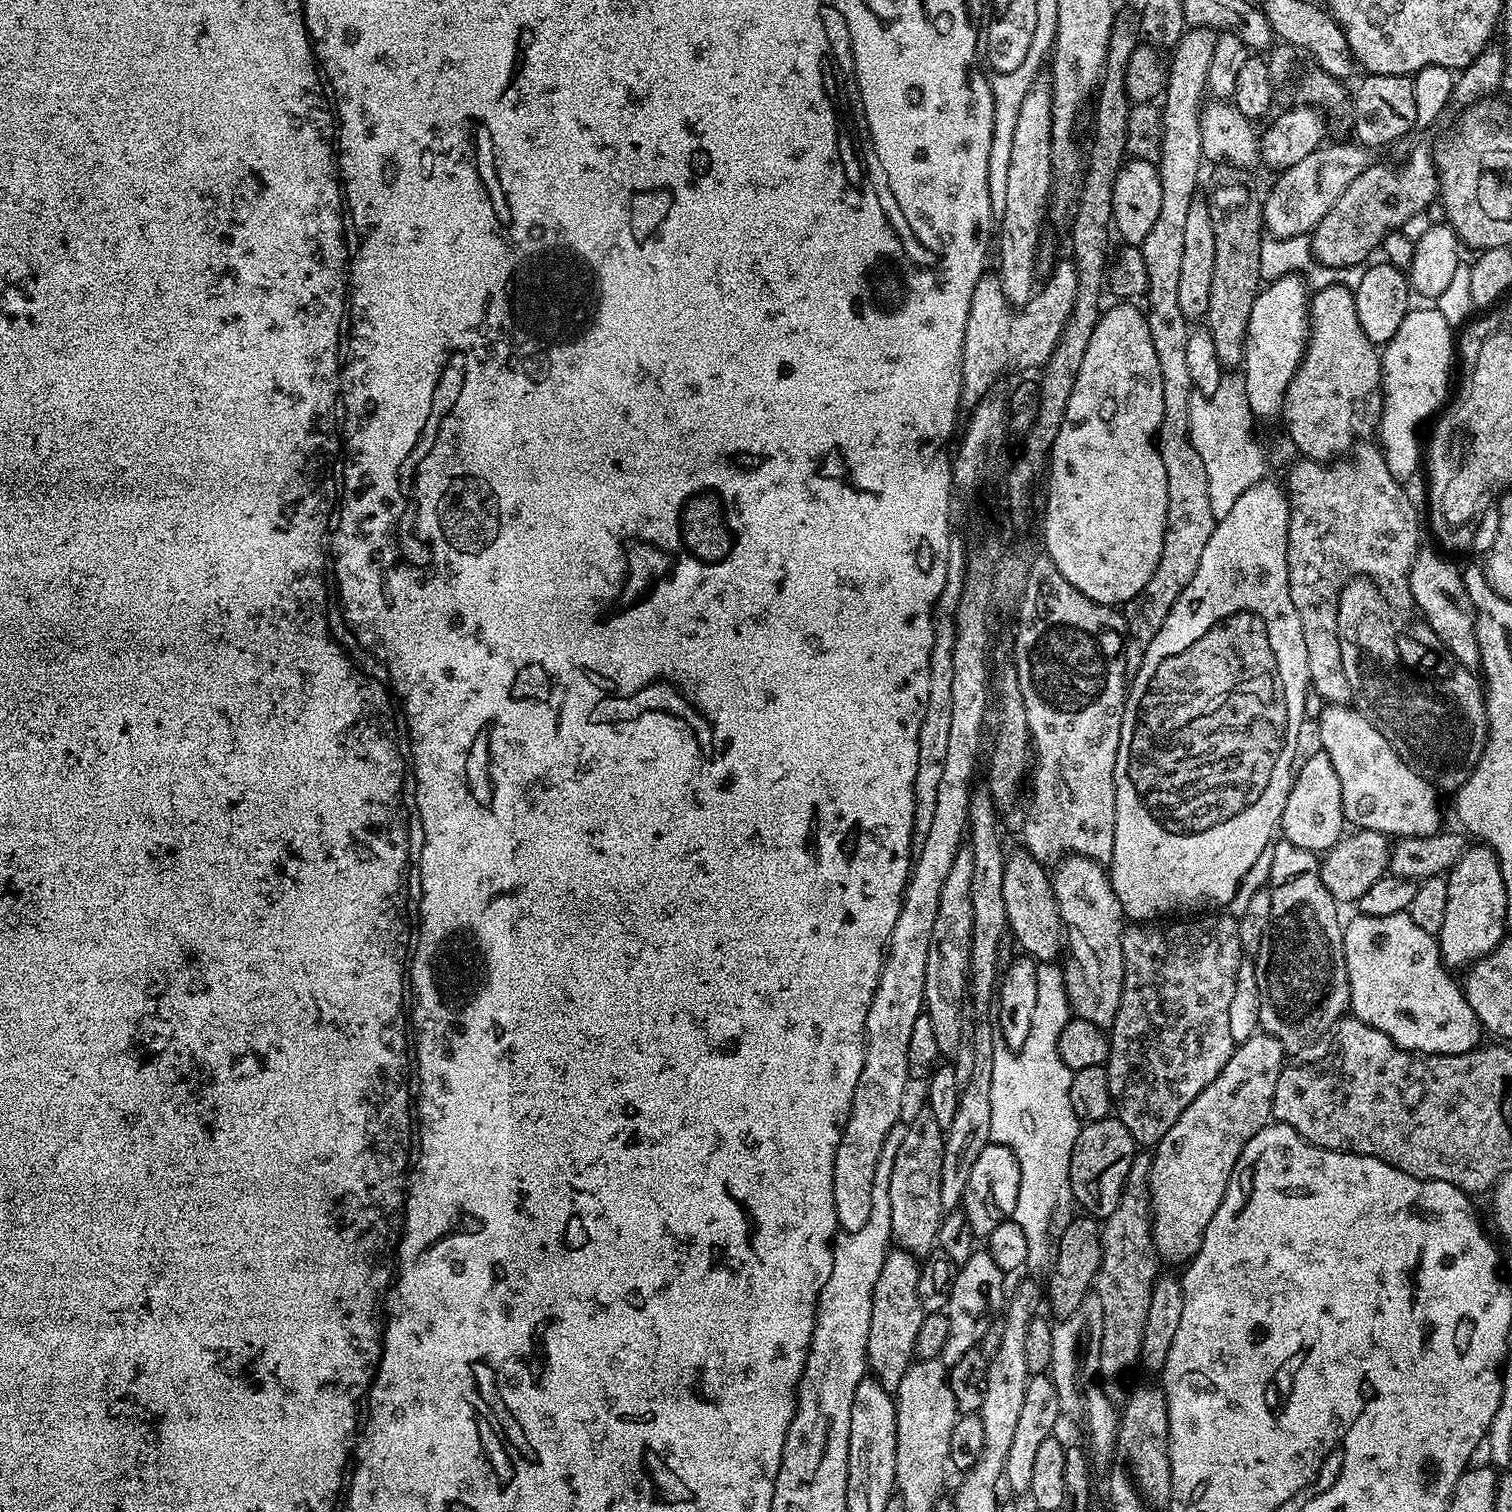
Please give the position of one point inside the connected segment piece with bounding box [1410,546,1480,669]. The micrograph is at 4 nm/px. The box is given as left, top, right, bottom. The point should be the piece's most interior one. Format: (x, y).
(1438, 589)

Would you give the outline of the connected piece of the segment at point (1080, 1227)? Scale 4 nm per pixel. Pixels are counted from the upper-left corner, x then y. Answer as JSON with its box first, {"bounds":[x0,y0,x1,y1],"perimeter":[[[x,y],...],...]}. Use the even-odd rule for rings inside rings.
{"bounds":[1046,1214,1102,1318],"perimeter":[[[1079,1214],[1064,1229],[1059,1229],[1058,1239],[1055,1241],[1054,1259],[1050,1264],[1048,1288],[1046,1284],[1046,1304],[1052,1307],[1056,1318],[1072,1318],[1077,1315],[1080,1303],[1089,1299],[1090,1289],[1093,1287],[1096,1271],[1100,1269],[1102,1245],[1100,1245],[1101,1225],[1087,1214]]]}

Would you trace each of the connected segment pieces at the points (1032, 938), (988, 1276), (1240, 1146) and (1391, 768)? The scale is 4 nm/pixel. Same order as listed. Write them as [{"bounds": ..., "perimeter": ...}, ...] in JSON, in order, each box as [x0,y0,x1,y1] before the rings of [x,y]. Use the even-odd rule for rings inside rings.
[{"bounds":[1003,850,1066,962],"perimeter":[[[1026,850],[1019,851],[1007,857],[1003,875],[1003,901],[1006,902],[1008,927],[1015,943],[1027,955],[1040,962],[1052,962],[1057,959],[1060,948],[1062,952],[1062,941],[1066,936],[1058,902],[1054,898],[1052,877],[1049,869],[1039,864]]]},{"bounds":[938,1250,1006,1366],"perimeter":[[[986,1250],[970,1254],[970,1258],[966,1258],[966,1262],[957,1267],[954,1290],[950,1290],[950,1302],[946,1309],[950,1330],[946,1334],[946,1346],[942,1346],[938,1357],[945,1366],[958,1362],[966,1350],[977,1347],[981,1343],[979,1340],[988,1336],[988,1327],[1006,1304],[1004,1280],[1006,1273]]]},{"bounds":[1148,1030,1286,1265],"perimeter":[[[1258,1030],[1246,1042],[1235,1045],[1230,1054],[1230,1062],[1222,1066],[1222,1074],[1210,1082],[1182,1110],[1178,1122],[1166,1130],[1166,1134],[1154,1145],[1150,1159],[1152,1165],[1148,1171],[1148,1193],[1152,1199],[1152,1245],[1156,1247],[1157,1257],[1161,1261],[1183,1265],[1192,1259],[1200,1248],[1206,1226],[1218,1210],[1230,1182],[1230,1174],[1250,1138],[1258,1134],[1272,1120],[1274,1090],[1278,1087],[1278,1078],[1286,1067],[1286,1053],[1282,1042],[1270,1033]]]},{"bounds":[1319,704,1441,836],"perimeter":[[[1328,704],[1320,716],[1319,747],[1334,762],[1338,770],[1338,782],[1342,782],[1342,810],[1344,819],[1353,829],[1369,828],[1385,834],[1400,836],[1435,836],[1441,831],[1440,800],[1438,789],[1429,780],[1422,778],[1386,742],[1386,738],[1355,707],[1348,704]]]}]

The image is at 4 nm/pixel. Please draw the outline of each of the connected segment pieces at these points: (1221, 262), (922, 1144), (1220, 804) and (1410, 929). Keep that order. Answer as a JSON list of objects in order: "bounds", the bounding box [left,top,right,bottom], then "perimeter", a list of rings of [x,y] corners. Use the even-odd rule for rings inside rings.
[{"bounds":[1206,162,1264,365],"perimeter":[[[1227,162],[1217,163],[1213,168],[1216,169],[1212,172],[1212,189],[1206,192],[1215,243],[1206,327],[1210,338],[1214,338],[1214,350],[1221,365],[1239,365],[1244,358],[1250,310],[1254,310],[1256,293],[1262,287],[1260,244],[1264,206],[1261,197],[1256,197],[1256,188],[1252,185],[1253,173],[1249,169],[1233,168]]]},{"bounds":[888,1106,945,1258],"perimeter":[[[927,1106],[921,1107],[921,1112],[904,1128],[904,1137],[898,1146],[898,1154],[894,1154],[894,1166],[890,1170],[888,1193],[890,1194],[892,1238],[903,1251],[911,1252],[917,1258],[923,1257],[937,1247],[936,1235],[940,1229],[940,1220],[945,1214],[940,1187],[945,1131],[945,1128],[938,1126],[932,1111]]]},{"bounds":[1110,478,1310,922],"perimeter":[[[1263,478],[1257,484],[1250,486],[1248,490],[1225,517],[1217,519],[1214,534],[1210,534],[1210,542],[1206,542],[1206,550],[1202,550],[1202,562],[1198,562],[1198,570],[1194,578],[1190,578],[1190,586],[1178,594],[1176,601],[1170,606],[1170,614],[1166,614],[1166,622],[1162,622],[1162,630],[1154,634],[1154,642],[1146,650],[1142,658],[1142,666],[1134,673],[1130,680],[1130,687],[1124,698],[1124,713],[1122,714],[1122,726],[1118,738],[1118,758],[1114,762],[1114,794],[1116,795],[1116,817],[1114,818],[1114,854],[1110,861],[1110,879],[1112,889],[1122,906],[1125,917],[1132,922],[1152,922],[1157,918],[1164,918],[1167,912],[1172,914],[1184,914],[1187,908],[1200,908],[1196,910],[1220,910],[1223,904],[1228,904],[1236,896],[1240,883],[1248,876],[1248,871],[1260,860],[1260,855],[1269,851],[1274,837],[1277,835],[1282,818],[1282,810],[1286,810],[1286,798],[1292,789],[1292,777],[1296,760],[1296,747],[1300,744],[1300,727],[1304,724],[1304,703],[1310,696],[1310,681],[1308,679],[1308,659],[1306,658],[1306,638],[1302,638],[1302,622],[1298,618],[1298,610],[1294,610],[1294,602],[1290,602],[1290,586],[1288,585],[1288,523],[1290,522],[1290,508],[1285,489],[1280,488],[1271,478]]]},{"bounds":[1344,912,1482,1056],"perimeter":[[[1407,912],[1398,914],[1386,914],[1385,916],[1362,916],[1353,915],[1352,921],[1344,924],[1344,953],[1346,954],[1346,970],[1350,978],[1350,1012],[1355,1019],[1366,1022],[1374,1026],[1374,1030],[1382,1030],[1395,1044],[1406,1052],[1415,1052],[1417,1054],[1431,1054],[1441,1056],[1442,1054],[1462,1054],[1468,1052],[1471,1048],[1477,1047],[1481,1043],[1482,1027],[1474,1010],[1470,1010],[1470,1002],[1466,1002],[1463,987],[1455,980],[1453,973],[1449,971],[1440,957],[1440,942],[1433,933],[1421,930],[1410,918]]]}]

